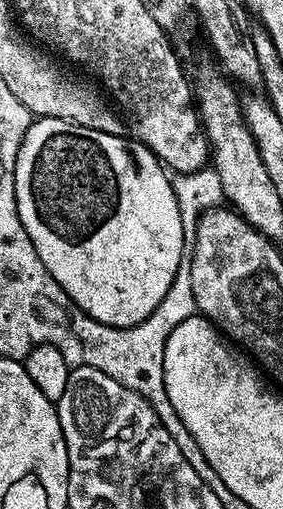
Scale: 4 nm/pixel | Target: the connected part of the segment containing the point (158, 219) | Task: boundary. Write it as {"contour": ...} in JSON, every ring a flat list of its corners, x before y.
{"contour":[[38,118,25,135,25,140,19,153,17,162,17,200,26,210,30,226,36,234,39,252,46,259,49,268,53,269,56,279,61,279,69,291,73,292,79,305,95,322,102,323,109,328,118,324,134,324,138,320,146,322,160,307,160,303,172,289,177,274,181,271,185,255,185,226,187,220,181,213,181,206,173,188,173,179,160,159,140,141,128,143,121,135,108,135,79,123,72,123,70,119,42,119]]}

